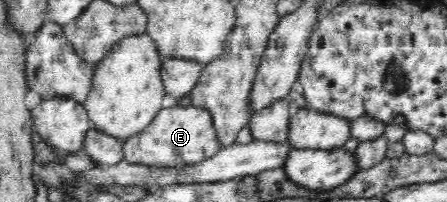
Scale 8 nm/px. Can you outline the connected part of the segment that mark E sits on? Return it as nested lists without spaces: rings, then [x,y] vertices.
[[[194,105],[160,108],[148,128],[124,141],[123,161],[129,164],[183,167],[215,156],[222,146],[218,141],[211,112]]]

